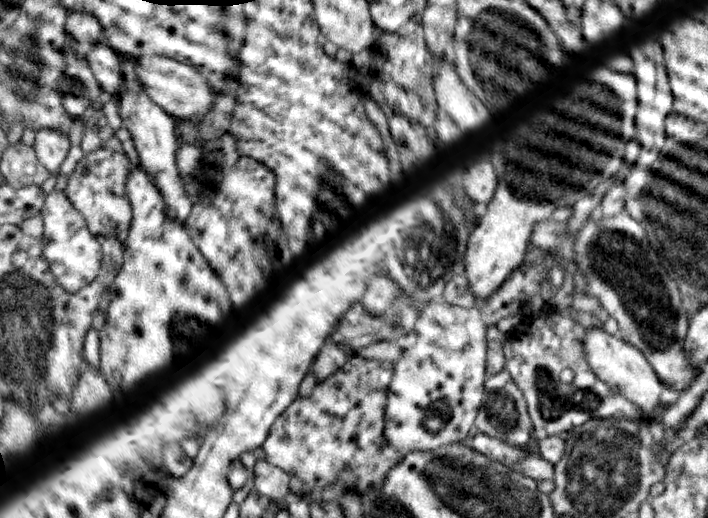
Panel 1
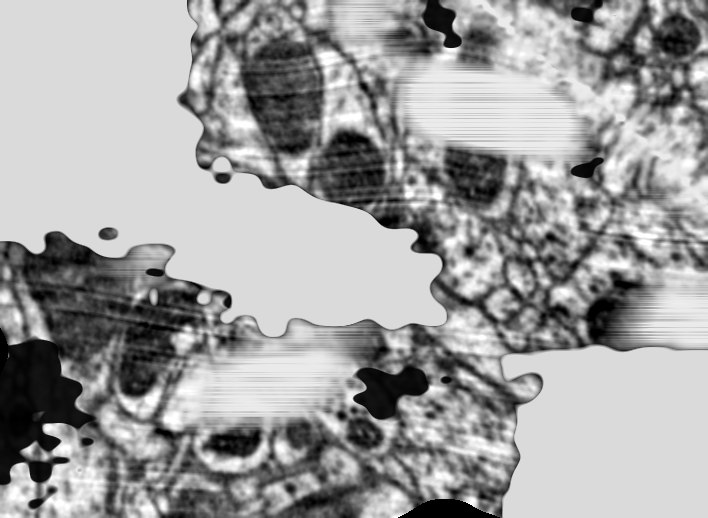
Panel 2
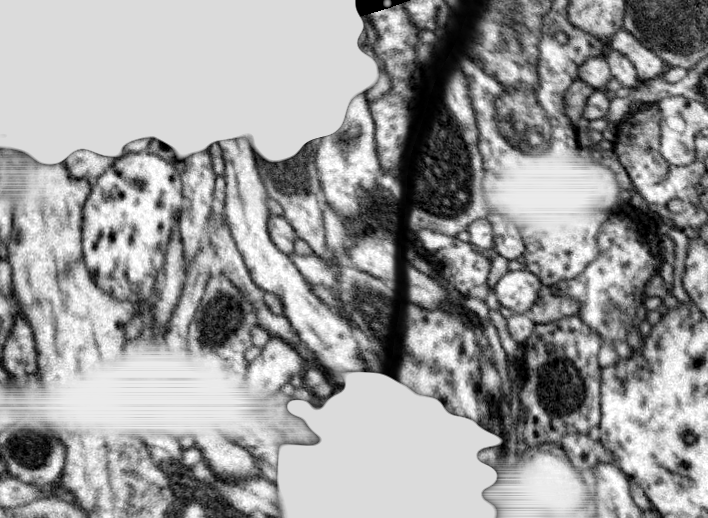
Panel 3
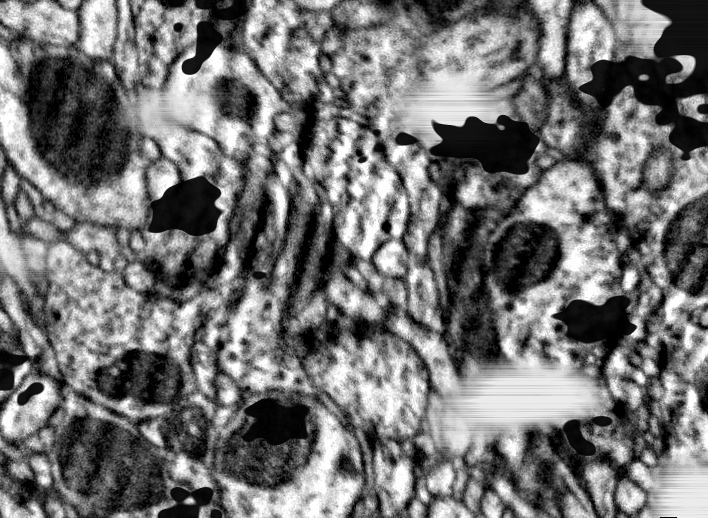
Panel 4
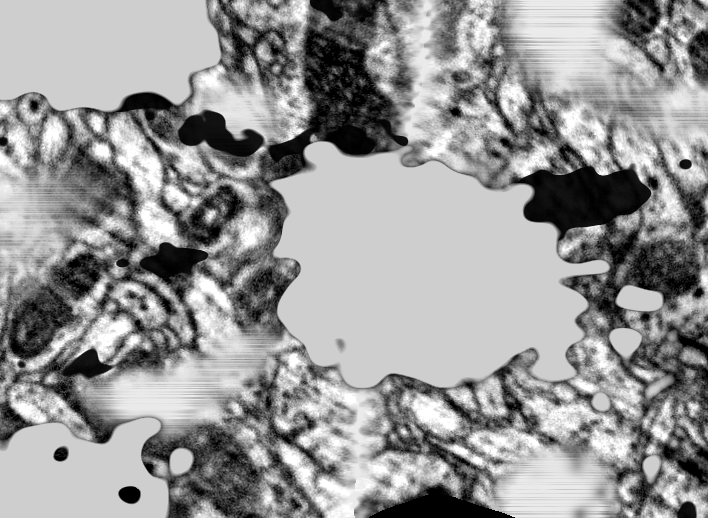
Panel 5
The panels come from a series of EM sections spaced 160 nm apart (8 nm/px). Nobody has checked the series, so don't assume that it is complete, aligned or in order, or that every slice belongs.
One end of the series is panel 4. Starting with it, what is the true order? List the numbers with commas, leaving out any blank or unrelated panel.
4, 1, 2, 5, 3

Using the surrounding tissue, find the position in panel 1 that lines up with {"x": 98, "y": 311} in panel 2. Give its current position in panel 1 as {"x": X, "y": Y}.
{"x": 679, "y": 244}

